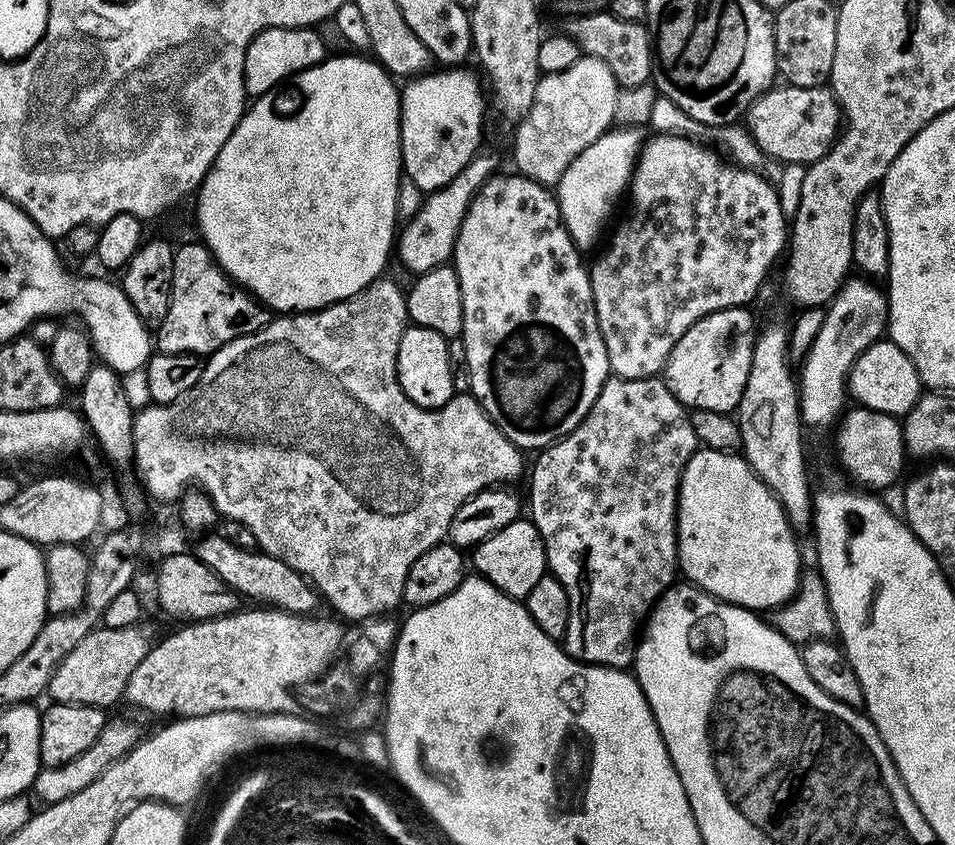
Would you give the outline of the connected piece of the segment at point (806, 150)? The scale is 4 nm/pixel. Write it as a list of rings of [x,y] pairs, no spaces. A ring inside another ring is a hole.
[[[773,87],[759,96],[746,113],[747,131],[752,141],[773,161],[807,166],[829,152],[842,124],[842,109],[831,87]]]

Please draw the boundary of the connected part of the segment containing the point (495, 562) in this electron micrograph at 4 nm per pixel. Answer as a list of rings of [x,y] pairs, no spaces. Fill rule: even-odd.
[[[521,518],[510,522],[510,526],[502,526],[490,538],[486,538],[470,552],[470,564],[474,567],[475,575],[490,582],[507,596],[523,601],[534,590],[538,578],[546,574],[548,559],[544,553],[544,543],[538,530],[532,525],[531,519]]]

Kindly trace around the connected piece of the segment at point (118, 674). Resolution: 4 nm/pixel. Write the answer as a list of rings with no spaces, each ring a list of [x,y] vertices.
[[[97,626],[92,629],[54,670],[48,683],[47,695],[57,704],[93,704],[95,708],[107,709],[117,699],[123,697],[126,682],[134,674],[138,662],[146,658],[152,649],[153,637],[148,637],[144,626],[134,628],[106,628]]]

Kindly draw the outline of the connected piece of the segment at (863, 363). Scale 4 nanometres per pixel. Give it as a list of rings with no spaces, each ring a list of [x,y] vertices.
[[[890,338],[877,340],[852,363],[846,388],[851,399],[852,396],[856,399],[857,405],[897,418],[904,417],[922,394],[922,385],[918,370],[914,370],[914,362],[910,362],[910,358],[906,358],[904,351]]]

